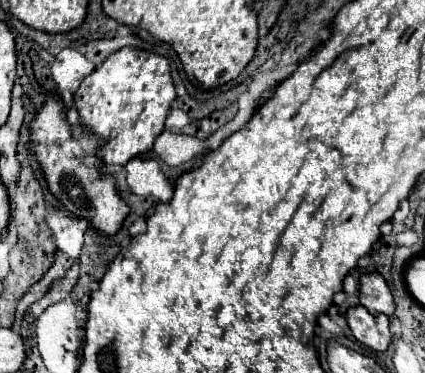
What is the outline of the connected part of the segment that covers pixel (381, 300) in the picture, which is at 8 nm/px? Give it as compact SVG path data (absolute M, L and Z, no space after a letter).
M364 273L358 281L358 299L372 315L392 315L394 313L394 299L392 293L380 273Z

